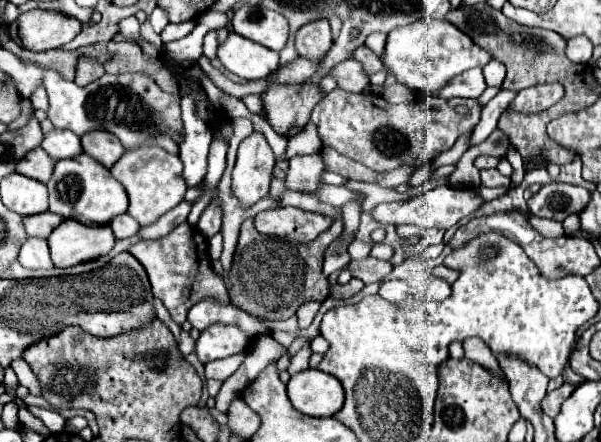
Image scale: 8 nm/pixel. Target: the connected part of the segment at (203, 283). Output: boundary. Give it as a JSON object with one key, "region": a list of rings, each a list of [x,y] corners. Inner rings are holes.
{"region":[[[189,223],[175,227],[167,237],[161,237],[155,241],[139,241],[129,247],[129,253],[133,257],[137,257],[137,261],[145,267],[149,281],[151,281],[153,295],[163,301],[163,305],[171,313],[173,321],[179,325],[187,319],[187,311],[191,309],[191,305],[195,305],[203,297],[217,297],[225,303],[229,301],[225,287],[213,287],[221,279],[211,271],[209,261],[207,263],[199,261],[197,265],[193,263],[193,267],[191,267],[191,249],[207,249],[207,239]]]}

